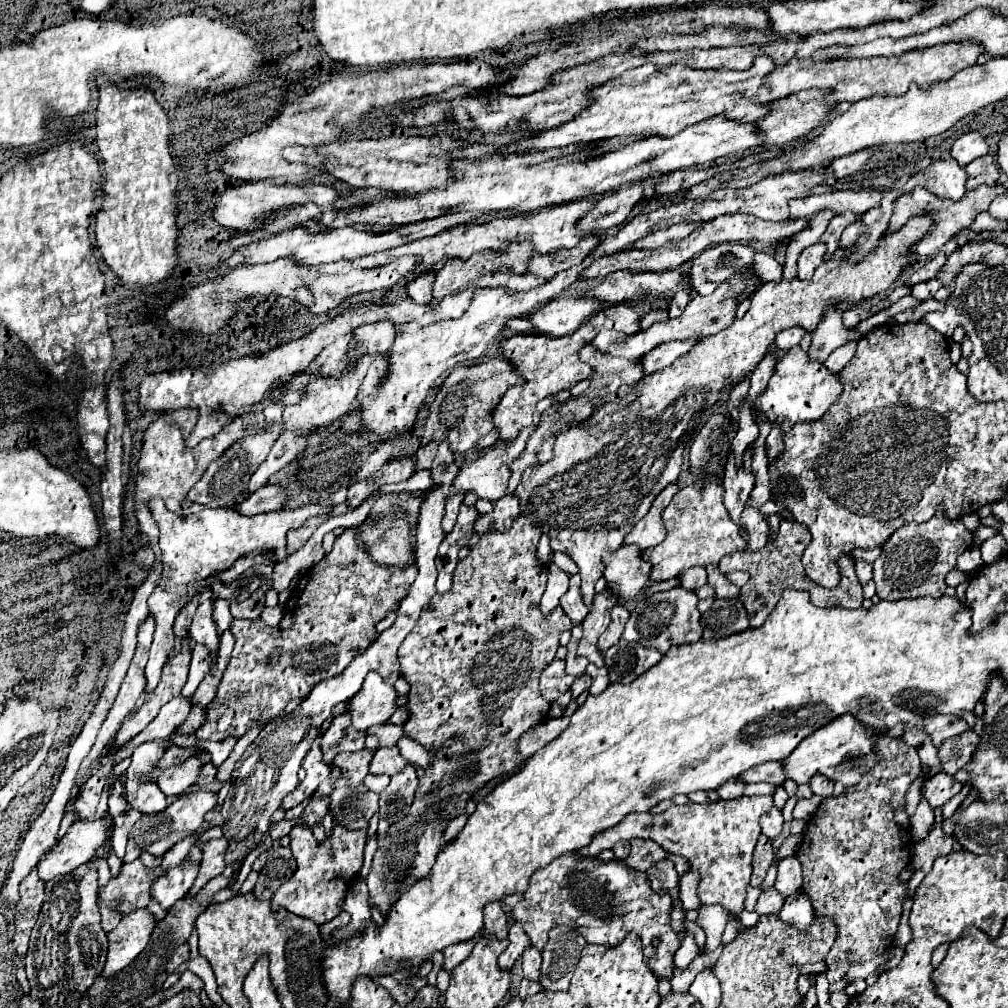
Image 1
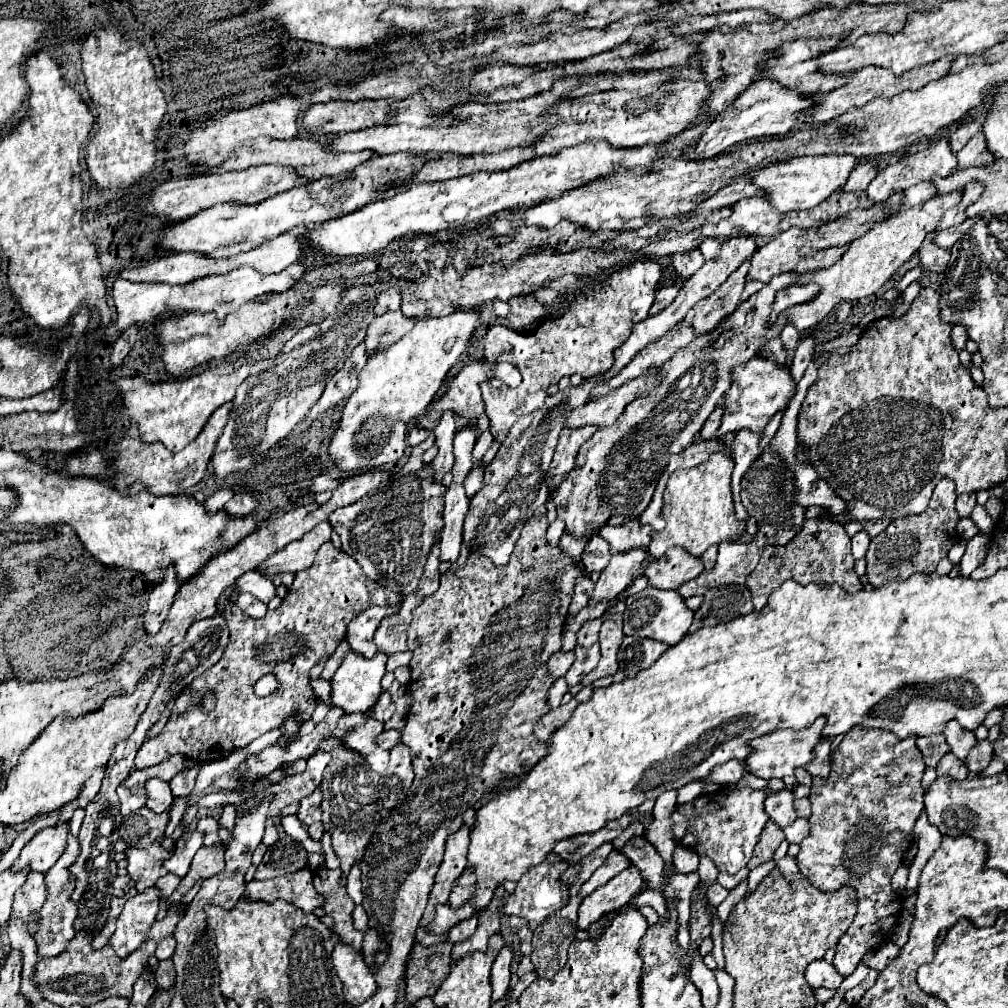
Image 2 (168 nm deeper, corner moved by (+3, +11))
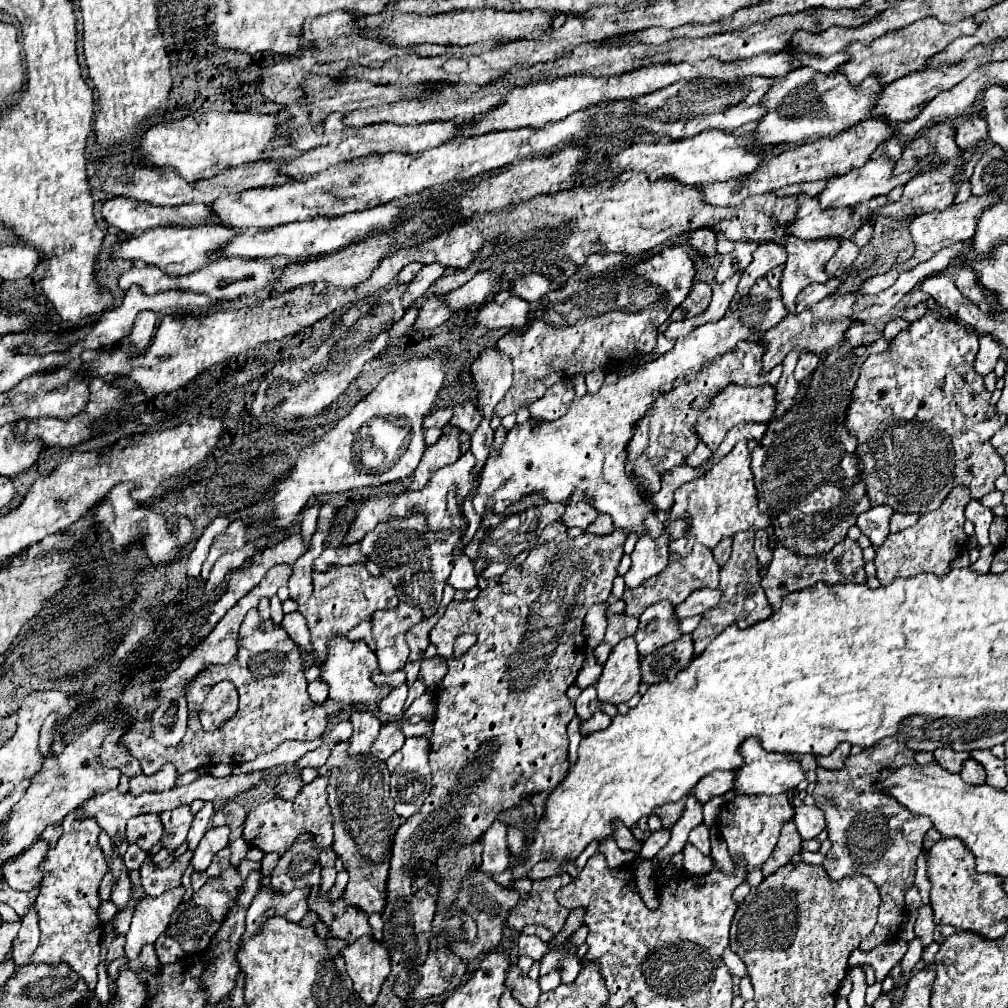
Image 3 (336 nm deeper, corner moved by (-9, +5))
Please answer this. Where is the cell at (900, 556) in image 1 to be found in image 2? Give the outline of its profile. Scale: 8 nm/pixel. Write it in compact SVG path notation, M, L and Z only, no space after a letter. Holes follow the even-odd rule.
M941 479L933 491L929 507L921 515L907 515L903 519L893 519L889 527L871 539L867 551L867 579L873 587L881 587L889 581L907 579L913 573L931 575L937 563L947 557L949 549L959 543L959 535L955 525L959 523L959 513L955 509L955 483L949 479Z

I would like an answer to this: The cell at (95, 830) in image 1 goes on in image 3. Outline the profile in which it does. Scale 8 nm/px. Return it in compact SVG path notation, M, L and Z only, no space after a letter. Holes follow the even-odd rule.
M39 839L27 851L1 865L7 883L17 891L31 891L41 883L41 859L47 853L47 841Z

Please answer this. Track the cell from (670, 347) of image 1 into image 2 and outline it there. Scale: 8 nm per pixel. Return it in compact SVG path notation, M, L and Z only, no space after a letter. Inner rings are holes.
M749 259L735 273L731 273L729 279L721 283L715 293L711 293L709 297L701 299L695 307L691 307L691 311L681 321L683 327L693 327L695 333L703 335L713 331L723 317L733 313L739 305L739 295L743 291L747 269L749 269Z

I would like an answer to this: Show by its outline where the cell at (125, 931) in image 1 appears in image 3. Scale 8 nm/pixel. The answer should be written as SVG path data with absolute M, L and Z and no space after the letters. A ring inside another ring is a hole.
M177 887L171 891L165 891L159 897L145 897L131 919L131 929L127 933L127 945L125 955L129 959L135 959L143 945L155 943L155 939L167 931L169 917L177 909L177 905L183 901L185 887Z

